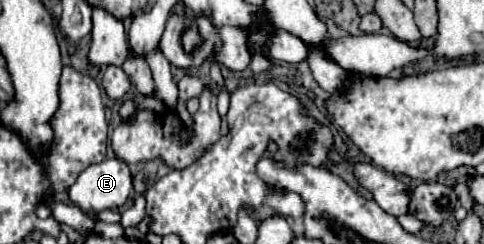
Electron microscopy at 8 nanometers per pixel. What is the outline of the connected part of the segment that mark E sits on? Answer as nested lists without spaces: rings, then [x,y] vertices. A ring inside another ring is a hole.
[[[113,157],[89,165],[69,187],[69,199],[83,213],[97,215],[105,209],[119,209],[133,191],[133,179],[125,161]]]

